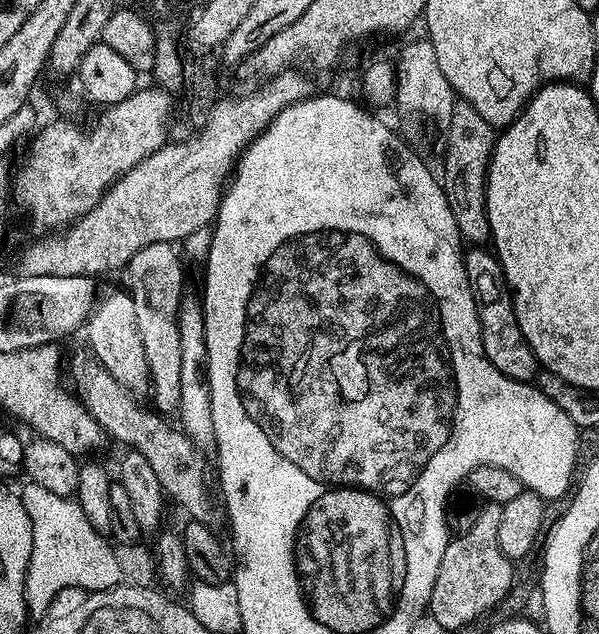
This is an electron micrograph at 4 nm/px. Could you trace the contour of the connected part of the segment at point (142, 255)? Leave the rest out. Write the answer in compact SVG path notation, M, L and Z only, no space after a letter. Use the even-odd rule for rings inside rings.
M154 242L138 250L126 266L126 291L134 302L138 331L142 333L142 347L146 349L146 363L150 366L150 400L155 411L161 414L175 413L180 406L180 331L176 319L186 289L184 270L176 250L166 242Z

